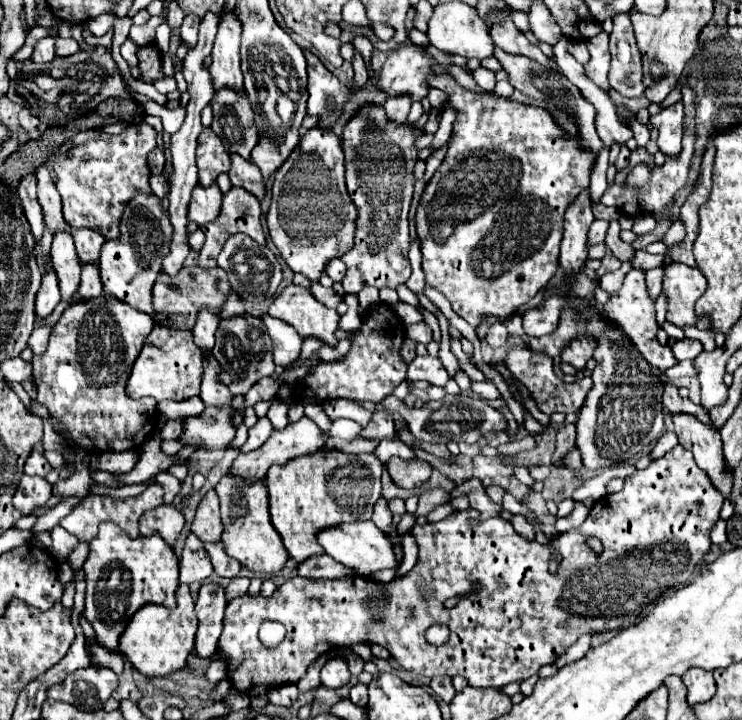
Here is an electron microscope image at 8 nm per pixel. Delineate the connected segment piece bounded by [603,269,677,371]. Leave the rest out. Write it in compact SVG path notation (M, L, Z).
M631 269L627 275L625 275L625 281L623 281L623 287L617 295L611 297L611 301L603 307L605 309L605 315L611 315L611 319L615 319L615 323L619 323L619 327L623 327L623 333L631 339L631 343L639 349L639 353L659 371L665 371L667 367L673 367L677 361L671 353L669 347L663 347L657 343L655 335L659 331L657 327L657 321L655 321L655 307L653 307L653 301L647 293L647 287L645 287L645 273L639 271L639 269Z

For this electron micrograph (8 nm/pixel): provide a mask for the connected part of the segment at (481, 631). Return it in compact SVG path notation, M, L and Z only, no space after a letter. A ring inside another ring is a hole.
M677 445L661 459L655 459L647 469L635 471L631 477L627 477L625 487L619 493L611 493L599 499L591 507L583 529L571 529L559 537L551 537L547 545L521 537L513 525L501 517L473 525L471 521L479 519L477 509L453 511L443 521L423 525L417 523L413 527L411 535L419 547L419 559L407 575L395 577L389 583L363 579L359 575L333 581L307 579L297 575L287 579L271 597L245 593L231 599L225 607L223 633L217 643L219 653L207 659L191 653L187 671L195 677L201 677L209 669L211 661L221 657L227 665L227 679L231 681L231 687L241 695L255 697L285 683L297 683L319 655L335 647L377 643L383 645L399 665L423 677L433 679L461 675L473 687L501 689L513 681L529 679L539 671L539 667L553 663L557 655L567 651L585 633L605 633L635 623L643 609L659 599L665 591L685 585L695 565L709 551L709 531L719 519L723 501L725 497L707 479L707 473L697 467L691 451ZM587 537L597 537L603 543L603 551L599 555L589 555ZM555 553L561 561L557 573L553 575L549 571L549 561ZM473 583L481 585L475 597L465 597L451 609L443 605L445 599L457 593L467 593ZM427 585L435 591L435 595L431 599L421 599L421 589ZM409 607L415 611L413 617L407 617ZM265 619L279 621L287 629L285 639L273 649L267 649L257 637L259 625ZM437 623L447 625L451 635L445 645L431 647L425 639L425 631Z

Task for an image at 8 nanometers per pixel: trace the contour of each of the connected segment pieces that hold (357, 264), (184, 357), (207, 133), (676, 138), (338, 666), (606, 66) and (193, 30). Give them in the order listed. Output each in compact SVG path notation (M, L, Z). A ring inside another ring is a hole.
M379 103L363 105L343 127L345 181L359 211L359 219L355 221L355 243L351 251L341 257L347 265L347 273L341 281L345 293L359 293L365 285L377 289L397 287L411 275L407 257L411 245L407 215L415 185L413 167L419 153L415 141L421 135L425 135L425 131L417 131L409 123L391 123Z
M155 325L147 337L147 343L143 345L143 351L139 353L139 359L135 361L135 367L131 369L131 377L127 381L125 391L131 399L141 399L149 395L155 397L157 401L163 399L181 401L199 395L199 383L203 373L201 359L203 353L195 345L191 331L171 331L163 325Z
M205 127L199 135L199 151L197 151L197 169L199 169L199 183L211 185L215 183L219 173L227 173L231 159L227 149L223 147L221 139L213 133L211 127Z
M677 101L671 107L651 117L651 125L659 129L657 145L665 155L677 155L681 151L681 133L683 133L683 103Z
M327 661L321 669L321 683L325 687L331 687L331 689L337 689L341 685L347 685L351 679L349 675L349 669L347 669L347 663L345 661Z
M601 31L599 35L595 35L595 39L589 41L591 59L589 59L589 63L585 65L585 75L587 75L593 83L597 83L599 87L603 87L605 91L609 91L607 73L609 73L609 69L611 69L611 57L609 57L607 43L609 43L609 35L607 35L605 31Z
M194 14L184 16L180 35L182 40L190 46L190 49L193 49L197 44L200 23L201 19Z

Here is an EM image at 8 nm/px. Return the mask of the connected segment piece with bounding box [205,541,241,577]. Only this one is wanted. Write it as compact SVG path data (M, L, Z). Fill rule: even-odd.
M223 541L221 543L205 543L205 549L209 553L209 559L215 567L215 573L219 577L237 577L241 563L235 563L235 559L231 559L227 555L227 551L223 551Z

